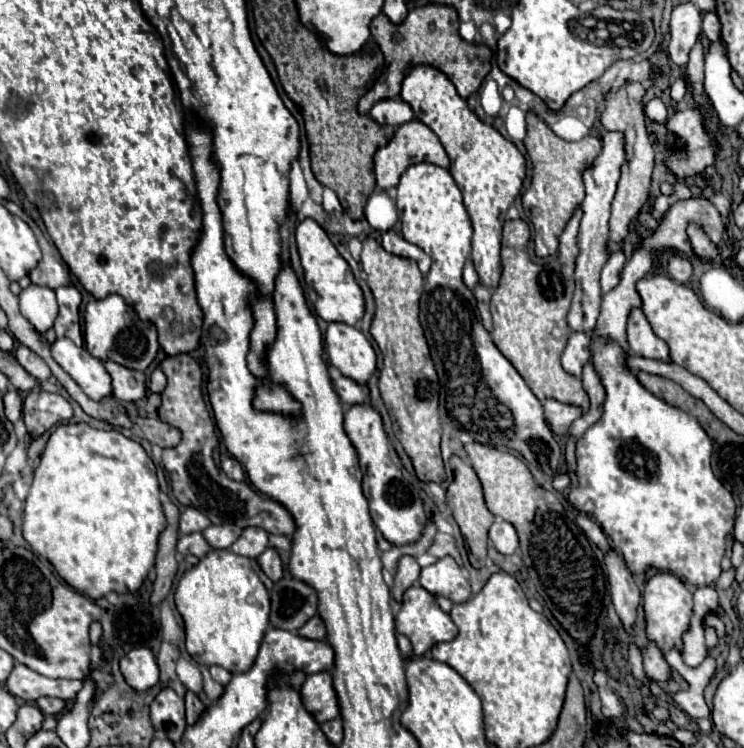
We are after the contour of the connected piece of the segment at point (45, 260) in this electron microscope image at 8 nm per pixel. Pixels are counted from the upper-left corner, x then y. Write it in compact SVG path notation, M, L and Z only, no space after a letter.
M30 220L28 222L30 228L34 230L36 238L38 238L38 244L42 248L42 260L38 262L38 266L30 272L30 280L32 284L38 284L38 286L46 286L46 288L60 288L60 286L68 286L70 284L70 270L68 266L64 264L64 260L60 258L56 246L42 234L42 230Z

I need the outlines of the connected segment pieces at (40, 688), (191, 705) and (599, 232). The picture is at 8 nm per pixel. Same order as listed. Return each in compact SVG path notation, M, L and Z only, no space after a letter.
M16 664L6 680L6 688L16 698L36 702L42 696L54 696L62 700L74 700L82 688L80 680L54 680L46 678L24 664Z
M186 692L186 722L188 722L188 726L196 724L204 710L206 710L206 706L200 702L200 698L192 692Z
M602 134L602 154L596 162L584 172L584 186L586 198L582 202L582 220L578 232L578 258L576 258L576 292L572 298L572 308L568 314L568 326L572 332L590 334L596 326L596 318L600 314L600 270L608 262L608 242L610 242L610 204L616 194L616 184L620 178L620 166L624 164L624 142L620 142L620 134Z

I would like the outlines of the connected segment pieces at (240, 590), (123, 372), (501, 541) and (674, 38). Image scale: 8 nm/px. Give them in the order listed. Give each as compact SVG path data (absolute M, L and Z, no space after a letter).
M210 550L180 578L176 608L184 620L186 650L198 664L216 664L232 674L252 668L264 632L270 626L270 596L248 558L230 550Z
M106 362L106 370L112 376L114 396L124 402L136 402L146 396L146 378L144 372L140 372L140 380L136 380L136 372L130 368L124 368L116 362Z
M496 520L490 526L490 540L500 554L514 554L518 550L516 528L506 520Z
M690 2L674 6L670 20L670 44L668 44L668 56L674 64L678 66L688 64L688 54L696 44L700 26L702 26L702 14L700 10L696 10L696 6L692 6Z

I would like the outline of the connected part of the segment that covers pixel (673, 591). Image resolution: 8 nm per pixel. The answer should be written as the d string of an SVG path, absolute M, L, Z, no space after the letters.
M660 572L648 580L644 588L644 620L646 620L646 636L654 642L662 654L668 650L682 650L682 634L690 628L692 616L692 592L670 572Z

